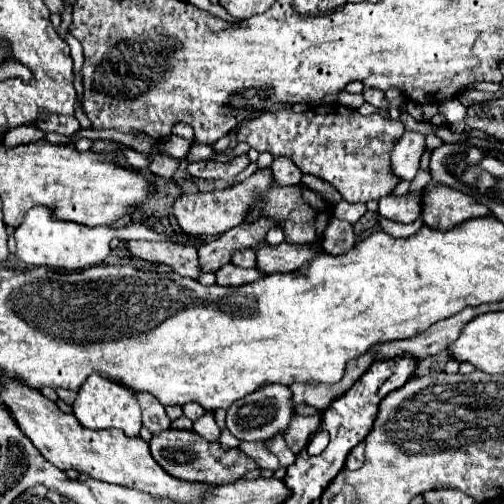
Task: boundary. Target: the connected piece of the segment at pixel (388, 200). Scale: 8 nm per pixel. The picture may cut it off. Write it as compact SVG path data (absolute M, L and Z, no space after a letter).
M420 192L412 194L412 196L384 196L378 202L378 214L382 218L394 220L394 222L402 222L402 224L410 224L416 218L420 218L422 214L422 204L420 204Z

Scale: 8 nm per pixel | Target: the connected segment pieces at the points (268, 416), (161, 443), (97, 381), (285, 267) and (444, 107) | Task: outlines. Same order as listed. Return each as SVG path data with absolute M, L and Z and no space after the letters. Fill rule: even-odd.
M268 384L242 400L236 400L226 414L226 428L236 436L238 440L250 440L250 442L264 442L272 438L274 434L288 428L292 418L292 394L282 384Z
M166 430L152 434L152 440L148 442L150 452L154 460L170 474L176 476L178 480L188 480L188 482L202 482L202 484L228 484L236 482L242 478L246 472L256 470L256 462L238 448L232 450L222 450L218 442L206 442L202 436L198 436L192 430Z
M92 374L82 388L78 390L78 398L72 404L74 416L84 424L86 428L92 430L102 430L102 428L120 428L126 436L138 436L142 422L140 422L140 406L136 402L136 396L132 390L124 388L122 384L116 384L108 378L102 378L98 374Z
M282 242L278 246L258 246L256 248L256 268L262 270L262 274L274 274L274 272L292 272L312 260L318 252L312 246L300 246Z
M452 98L452 100L446 100L438 106L438 112L448 120L448 122L464 122L466 120L466 106L458 100L458 98Z

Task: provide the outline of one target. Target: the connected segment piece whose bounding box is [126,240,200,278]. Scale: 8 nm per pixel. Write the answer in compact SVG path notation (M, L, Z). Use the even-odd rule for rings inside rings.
M128 240L126 250L134 258L142 258L148 262L160 262L170 266L176 274L188 276L188 278L198 278L200 272L196 272L196 248L194 246L178 246L170 242L136 242Z

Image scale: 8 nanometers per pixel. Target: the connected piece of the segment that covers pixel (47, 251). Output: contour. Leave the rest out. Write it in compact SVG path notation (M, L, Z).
M34 206L28 210L24 222L16 228L16 256L32 266L56 268L56 270L84 270L88 266L102 264L110 254L110 240L114 238L114 228L110 226L80 226L76 222L52 220L48 208Z

